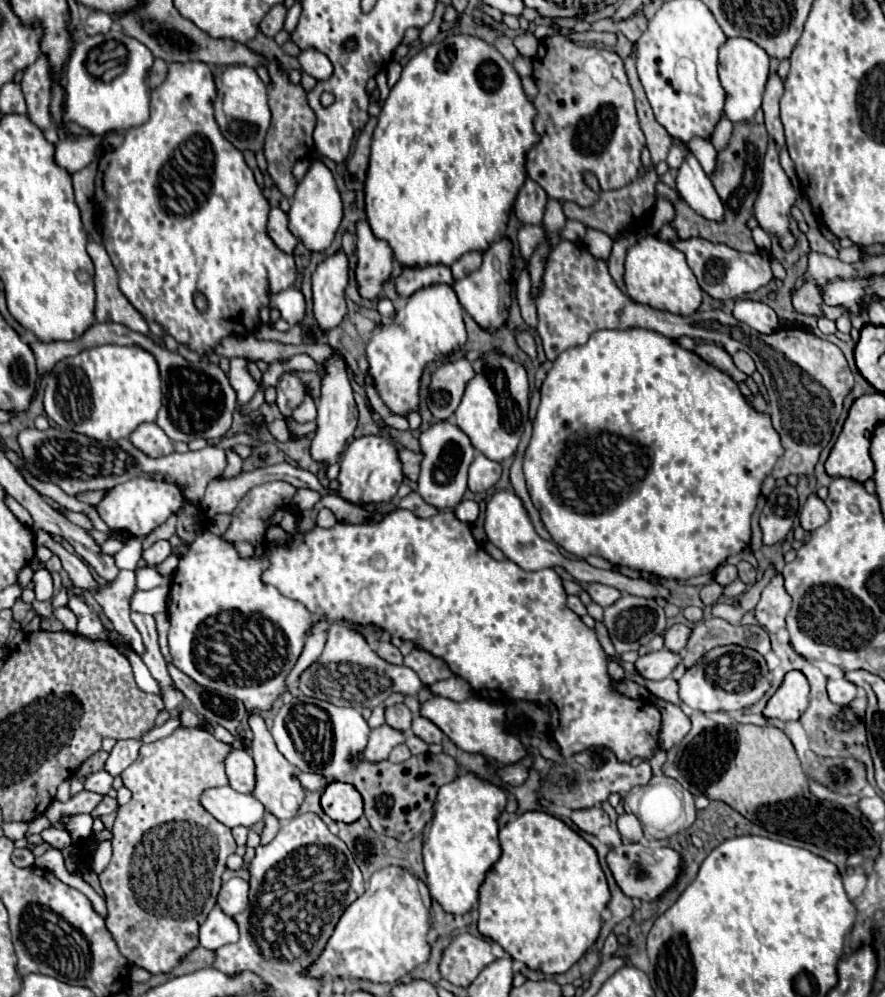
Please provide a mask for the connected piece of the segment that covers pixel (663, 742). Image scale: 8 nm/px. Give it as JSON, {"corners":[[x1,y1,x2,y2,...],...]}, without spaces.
{"corners":[[654,700,654,706,664,714,662,730,660,730,660,748,670,750,674,744,682,742,690,732,690,718,682,712,680,706,668,704,664,700]]}

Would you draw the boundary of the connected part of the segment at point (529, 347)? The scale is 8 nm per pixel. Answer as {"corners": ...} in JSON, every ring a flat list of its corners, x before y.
{"corners":[[516,332,516,342,518,342,518,346,530,356,530,358,536,358,536,342,534,342,534,336,530,334,530,332]]}

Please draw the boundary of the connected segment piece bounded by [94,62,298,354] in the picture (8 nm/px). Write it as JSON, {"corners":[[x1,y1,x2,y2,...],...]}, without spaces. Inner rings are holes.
{"corners":[[172,62,168,66,168,76,166,80,152,90,152,100,150,100,150,120,132,126,124,132,124,142,106,152,100,162,98,162,98,174,96,174,96,192,94,192,94,202,98,208,98,228,104,238,104,248,108,250,118,276,120,276,120,290,122,294,132,302,132,306,146,318,146,320,156,320,158,324,164,326,168,334,172,334,180,344,188,344,192,350,198,354,212,352,212,348,228,334,252,334,254,328,258,326,258,310,268,304,268,290,270,292,280,292,288,286,294,286,296,282,296,264,290,254,284,254,276,250,276,244,268,238,266,234,266,220,268,220,268,200,260,192,252,170,244,162,244,156,220,134,214,114,212,114,212,100,216,98,216,86,212,78,212,70,204,62],[202,292,208,300,208,310,198,312,194,306,194,294]]}

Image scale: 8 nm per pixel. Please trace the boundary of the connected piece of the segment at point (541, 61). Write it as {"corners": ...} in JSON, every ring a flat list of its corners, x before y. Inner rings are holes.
{"corners":[[552,36,540,42,538,54,532,58,532,78,538,86,532,104,538,110,534,130,540,140,526,154,526,172,544,188,548,198,570,200,582,208,592,206,596,202,596,192,586,184,586,172,592,172,598,178,602,190,616,190,632,182,640,168,640,150,646,140,636,118,632,88,620,56,606,48,584,48,562,36]]}

